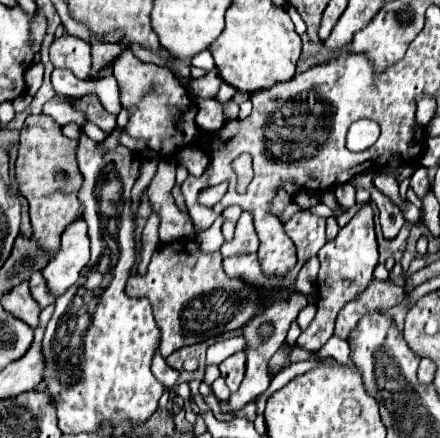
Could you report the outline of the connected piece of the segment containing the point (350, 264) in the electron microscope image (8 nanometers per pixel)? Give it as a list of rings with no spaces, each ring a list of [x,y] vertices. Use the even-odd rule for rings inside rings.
[[[363,205],[355,217],[339,229],[337,237],[327,241],[321,251],[319,251],[319,277],[317,277],[317,315],[313,323],[303,331],[297,339],[299,347],[305,349],[321,349],[327,339],[333,335],[335,329],[335,319],[341,307],[361,295],[365,287],[373,281],[373,271],[379,263],[379,243],[375,235],[375,223],[373,223],[373,209],[369,205]]]

